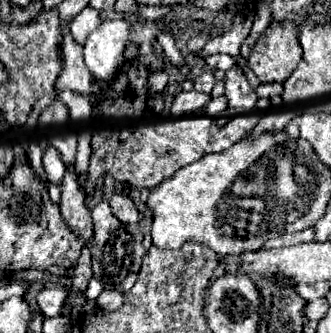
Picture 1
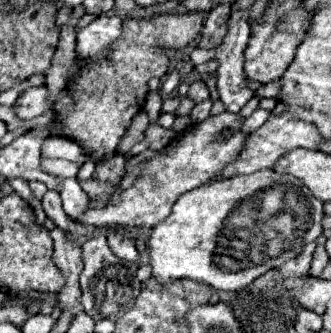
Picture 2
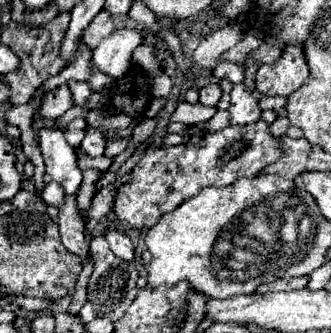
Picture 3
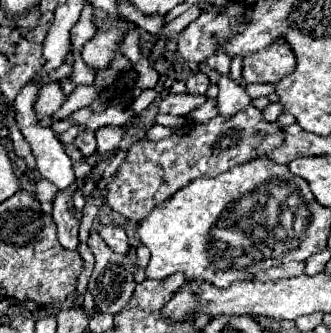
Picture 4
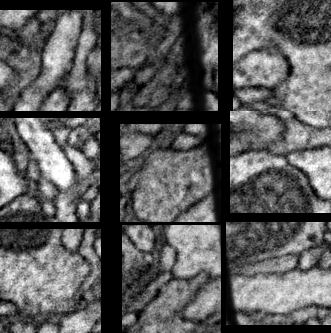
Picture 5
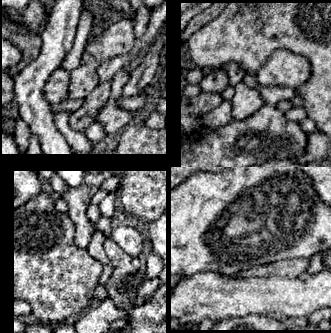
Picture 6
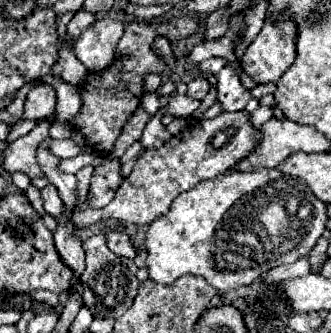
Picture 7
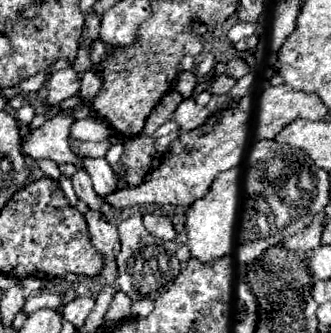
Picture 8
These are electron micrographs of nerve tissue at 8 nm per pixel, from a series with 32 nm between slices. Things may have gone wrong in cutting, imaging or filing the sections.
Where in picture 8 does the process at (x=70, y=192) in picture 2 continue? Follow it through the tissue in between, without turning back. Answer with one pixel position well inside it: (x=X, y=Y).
(x=104, y=179)

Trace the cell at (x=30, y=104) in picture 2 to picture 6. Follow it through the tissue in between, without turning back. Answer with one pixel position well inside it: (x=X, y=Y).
(x=57, y=90)

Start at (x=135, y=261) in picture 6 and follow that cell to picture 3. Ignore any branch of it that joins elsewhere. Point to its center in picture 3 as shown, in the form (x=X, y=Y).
(x=112, y=288)

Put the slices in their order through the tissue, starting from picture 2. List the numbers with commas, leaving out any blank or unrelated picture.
2, 8, 7, 1, 3, 4, 5, 6

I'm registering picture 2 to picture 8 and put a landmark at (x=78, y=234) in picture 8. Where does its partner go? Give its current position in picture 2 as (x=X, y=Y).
(x=44, y=251)

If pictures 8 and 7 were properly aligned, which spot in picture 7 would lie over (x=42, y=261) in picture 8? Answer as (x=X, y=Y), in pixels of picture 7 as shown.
(x=6, y=276)

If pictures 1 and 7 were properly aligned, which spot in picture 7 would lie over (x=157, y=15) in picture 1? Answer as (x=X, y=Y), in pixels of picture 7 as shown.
(x=152, y=16)

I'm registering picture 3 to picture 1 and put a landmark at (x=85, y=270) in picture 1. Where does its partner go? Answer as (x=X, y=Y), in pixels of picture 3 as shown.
(x=77, y=299)

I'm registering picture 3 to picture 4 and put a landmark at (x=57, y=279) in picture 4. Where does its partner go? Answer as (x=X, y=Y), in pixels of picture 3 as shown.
(x=59, y=280)

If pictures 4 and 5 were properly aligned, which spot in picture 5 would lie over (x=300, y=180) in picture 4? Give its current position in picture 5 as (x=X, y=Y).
(x=299, y=172)

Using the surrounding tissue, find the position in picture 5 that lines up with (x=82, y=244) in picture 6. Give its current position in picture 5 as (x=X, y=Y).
(x=71, y=244)

